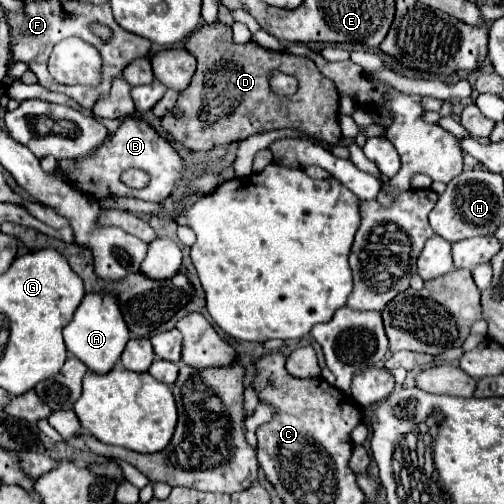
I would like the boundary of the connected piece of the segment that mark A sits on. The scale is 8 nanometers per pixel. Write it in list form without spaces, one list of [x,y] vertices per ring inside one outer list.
[[[112,292],[86,294],[80,306],[76,308],[72,322],[64,328],[64,342],[68,352],[98,374],[106,374],[120,360],[120,354],[124,352],[128,338],[130,330],[122,318],[118,296]]]

